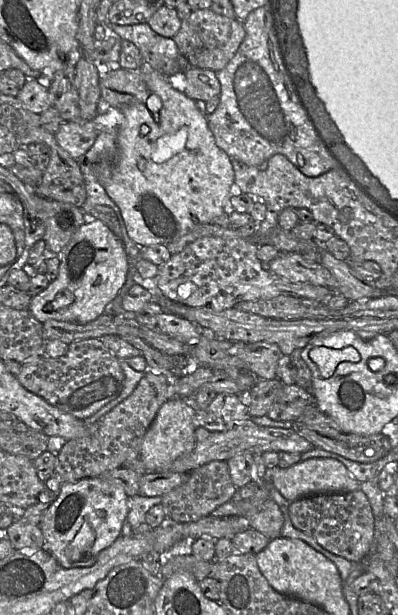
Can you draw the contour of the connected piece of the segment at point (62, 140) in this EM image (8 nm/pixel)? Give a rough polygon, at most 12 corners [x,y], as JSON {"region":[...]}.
{"region":[[93,121],[63,122],[58,145],[78,160],[98,132]]}

